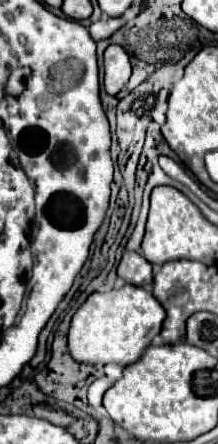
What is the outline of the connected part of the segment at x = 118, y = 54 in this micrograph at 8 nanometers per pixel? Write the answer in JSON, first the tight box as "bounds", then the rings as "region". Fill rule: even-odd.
{"bounds":[103,44,131,96],"region":[[[111,44],[105,50],[105,82],[103,84],[107,94],[117,96],[127,84],[129,76],[131,76],[131,62],[127,52],[121,46]]]}

